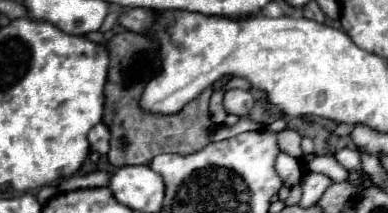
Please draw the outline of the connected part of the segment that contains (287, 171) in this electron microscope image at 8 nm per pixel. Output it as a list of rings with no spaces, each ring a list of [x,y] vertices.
[[[279,153],[277,155],[275,171],[279,173],[279,177],[283,179],[283,183],[287,187],[293,187],[293,185],[299,185],[301,183],[301,177],[303,177],[301,163],[299,163],[299,159],[295,159],[295,157],[287,155],[287,153]]]

